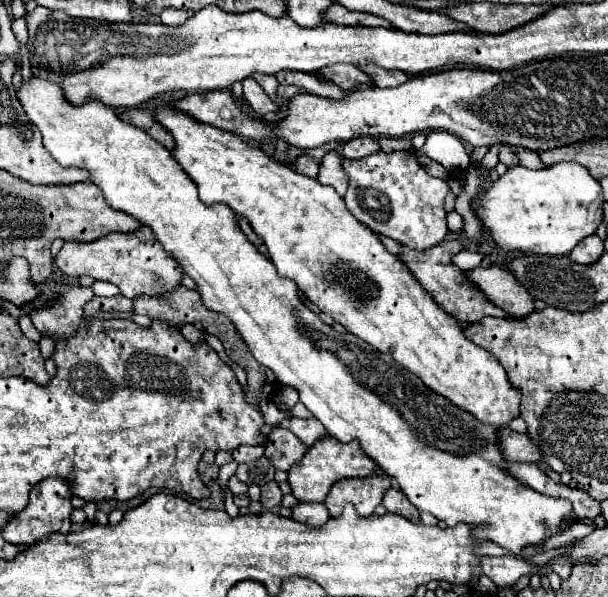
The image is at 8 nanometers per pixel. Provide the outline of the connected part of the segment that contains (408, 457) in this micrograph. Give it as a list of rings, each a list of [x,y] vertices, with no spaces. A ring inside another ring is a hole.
[[[32,77],[28,83],[22,83],[18,99],[22,101],[28,119],[42,131],[48,153],[64,167],[80,167],[88,171],[90,183],[100,187],[112,209],[128,213],[142,225],[148,225],[154,237],[162,243],[164,251],[178,261],[186,275],[194,279],[202,303],[210,311],[222,313],[234,323],[254,359],[272,369],[282,385],[298,391],[300,401],[326,427],[328,435],[344,443],[358,439],[360,449],[382,471],[396,479],[416,509],[432,513],[436,519],[446,521],[448,527],[458,523],[484,523],[486,527],[480,529],[476,537],[498,543],[514,555],[520,555],[526,545],[540,545],[560,531],[560,521],[572,515],[570,501],[546,497],[510,477],[506,473],[508,463],[496,447],[496,427],[478,423],[472,415],[460,411],[450,401],[430,391],[414,373],[392,361],[390,355],[376,351],[360,337],[354,337],[352,333],[338,333],[326,325],[300,301],[296,283],[278,277],[274,263],[246,239],[236,223],[236,213],[228,209],[228,205],[216,203],[208,207],[198,199],[196,183],[172,159],[172,153],[166,147],[142,129],[124,123],[114,109],[104,107],[98,101],[72,107],[66,103],[60,87],[44,79]]]

